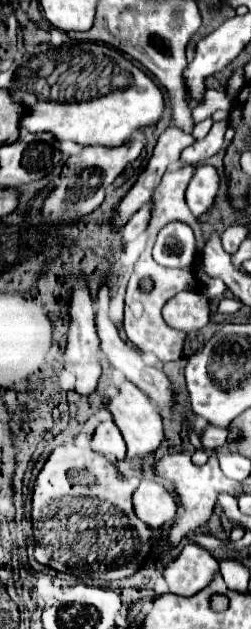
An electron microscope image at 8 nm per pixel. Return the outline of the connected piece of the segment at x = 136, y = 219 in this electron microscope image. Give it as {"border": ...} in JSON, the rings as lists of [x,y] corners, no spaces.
{"border":[[[145,204],[139,212],[135,212],[131,216],[131,220],[125,224],[121,236],[123,236],[123,246],[131,240],[135,240],[141,232],[145,232],[145,226],[147,226],[147,220],[149,220],[149,214],[151,214],[151,204]]]}

